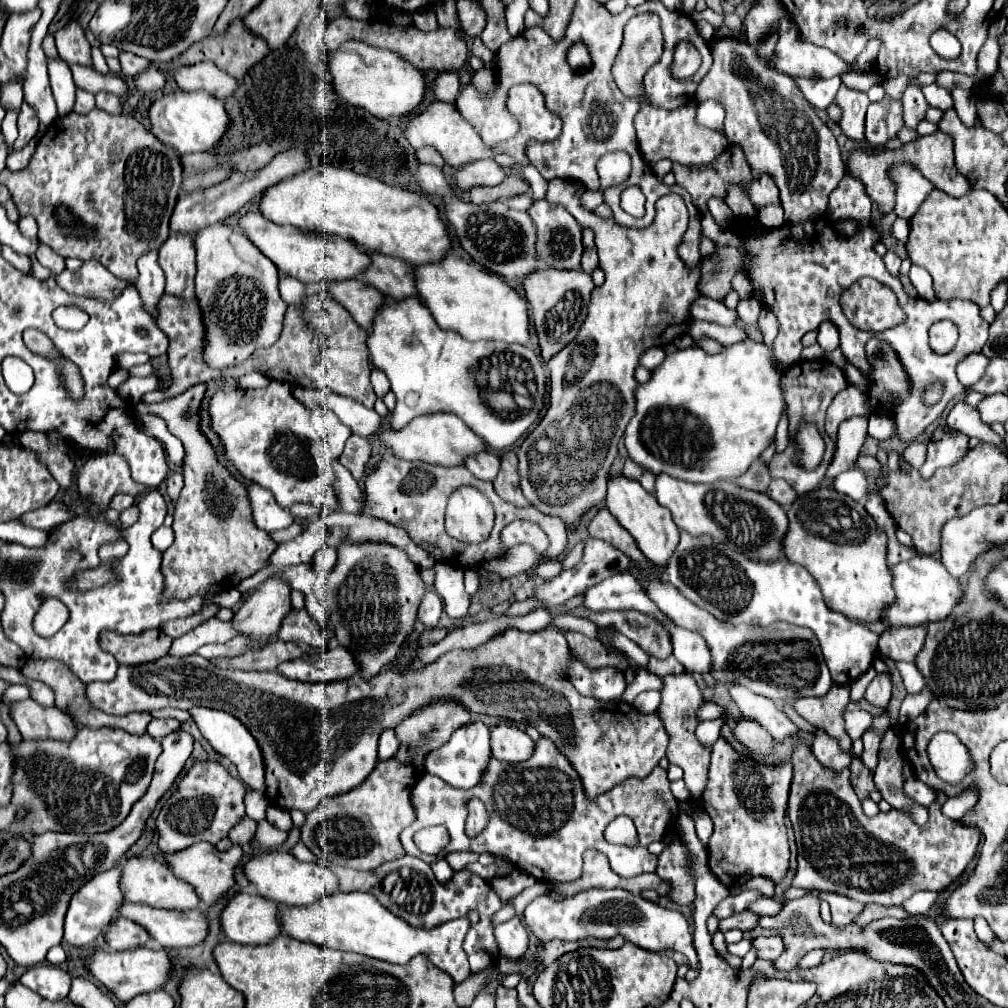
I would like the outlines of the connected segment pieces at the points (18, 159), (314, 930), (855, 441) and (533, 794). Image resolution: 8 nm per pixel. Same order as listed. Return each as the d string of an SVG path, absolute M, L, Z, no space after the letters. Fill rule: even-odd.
M33 138L23 150L11 152L7 158L7 170L9 172L21 172L23 168L27 168L27 164L31 162L31 156L35 152L35 146L37 146L37 138Z
M335 892L311 906L287 906L279 910L279 914L283 916L283 934L301 942L313 942L333 950L357 952L391 964L407 964L413 956L423 952L437 968L451 974L455 982L463 982L471 974L467 954L463 950L463 936L469 930L467 918L449 920L447 924L441 924L433 930L411 928L407 922L383 908L375 896L367 892Z
M853 416L851 420L843 420L839 424L839 438L837 438L837 454L827 468L825 478L833 480L837 474L845 470L853 470L859 450L867 436L867 420L863 416Z
M539 738L535 742L533 756L521 764L507 764L495 758L489 760L489 782L479 782L477 788L467 790L467 798L473 796L479 798L485 804L485 808L493 814L487 828L475 838L467 838L463 832L465 804L461 800L465 798L459 796L459 800L451 800L453 804L445 804L449 796L451 796L449 790L436 792L436 776L431 775L431 781L418 781L413 786L411 806L415 808L415 822L401 832L401 844L407 854L417 856L427 864L433 864L435 860L443 860L445 854L455 850L469 850L477 854L489 852L497 858L509 860L519 870L525 870L539 882L571 882L579 878L583 866L583 852L587 848L595 848L601 854L605 854L609 858L611 870L615 870L625 878L643 872L655 872L657 856L653 856L647 850L647 846L655 840L661 840L667 830L667 824L679 814L677 800L669 790L667 772L661 766L657 766L645 780L625 780L611 792L599 796L595 802L587 800L579 776L565 760L565 756L557 752L555 744L549 738ZM651 792L659 794L659 800L655 800ZM519 806L523 806L521 808L523 820L519 818ZM621 814L627 814L635 822L637 828L635 846L609 844L603 836L605 826ZM433 824L443 824L451 836L447 848L437 856L423 854L413 844L413 834Z

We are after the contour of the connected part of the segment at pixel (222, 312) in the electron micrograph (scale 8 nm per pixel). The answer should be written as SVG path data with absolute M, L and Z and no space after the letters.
M213 224L199 230L193 242L197 252L195 290L205 324L203 360L211 368L225 370L241 364L255 350L267 348L279 340L287 304L279 296L279 272L275 264L271 264L271 260L267 260L241 232L235 232L227 224Z

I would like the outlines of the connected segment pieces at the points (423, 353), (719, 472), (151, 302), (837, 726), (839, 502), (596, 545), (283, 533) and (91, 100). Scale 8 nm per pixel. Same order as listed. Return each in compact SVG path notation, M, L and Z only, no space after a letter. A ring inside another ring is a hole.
M415 296L407 300L385 298L367 336L367 348L373 366L385 372L391 390L397 396L397 406L391 412L389 422L391 428L399 430L421 414L451 412L497 452L511 448L539 420L545 406L547 386L545 364L537 362L535 354L527 354L525 358L523 354L515 356L511 346L513 344L505 342L469 342L455 330L441 330L429 310ZM503 352L511 352L511 356ZM495 392L519 394L519 408L489 408L489 400ZM535 392L539 392L539 396L535 396Z
M751 340L733 344L721 354L705 354L697 344L677 350L651 372L649 382L635 390L635 416L625 430L625 448L633 462L653 474L669 474L685 482L717 482L741 476L771 444L785 408L779 374L771 368L765 344Z
M147 252L145 256L141 256L137 268L139 268L139 280L135 286L139 290L143 308L145 312L151 312L151 316L155 316L157 320L159 296L163 296L165 292L165 276L157 264L157 252Z
M833 684L829 694L823 698L798 698L793 702L797 714L801 714L809 724L823 728L831 738L839 742L843 752L851 752L849 736L843 728L843 710L849 702L851 688L843 684Z
M819 486L797 496L787 510L787 518L789 528L783 538L783 554L811 572L823 592L823 600L827 600L827 608L859 622L879 620L881 608L893 602L895 592L885 562L887 538L875 530L877 526L863 504L837 494L829 486Z
M589 538L587 544L585 544L583 560L581 560L577 566L573 566L573 568L569 568L569 570L563 570L563 572L561 572L559 576L555 576L551 582L545 582L545 584L537 586L537 588L535 588L535 596L541 598L543 602L551 604L551 606L559 606L559 604L565 604L571 596L575 596L575 594L579 594L579 592L583 592L583 590L587 590L587 588L599 584L601 580L605 580L605 578L609 578L609 576L613 576L613 574L617 574L617 572L629 570L629 566L631 566L631 560L629 560L627 554L619 552L617 548L613 548L611 544L607 544L607 542L603 542L603 540Z
M291 524L289 528L285 528L285 530L279 530L279 532L273 532L273 534L269 534L269 536L271 536L271 540L273 540L273 542L281 544L281 542L293 540L293 538L295 538L299 532L301 532L301 526L299 526L299 524Z
M75 90L75 108L73 112L77 114L87 114L89 110L95 108L95 96L91 92L85 92L85 90Z

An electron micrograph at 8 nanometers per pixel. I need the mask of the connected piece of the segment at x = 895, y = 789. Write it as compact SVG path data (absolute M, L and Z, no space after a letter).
M889 730L880 745L879 763L873 776L877 790L883 800L891 804L891 808L905 812L915 824L923 826L929 820L929 808L915 804L911 796L903 792L905 784L905 760L899 736Z

